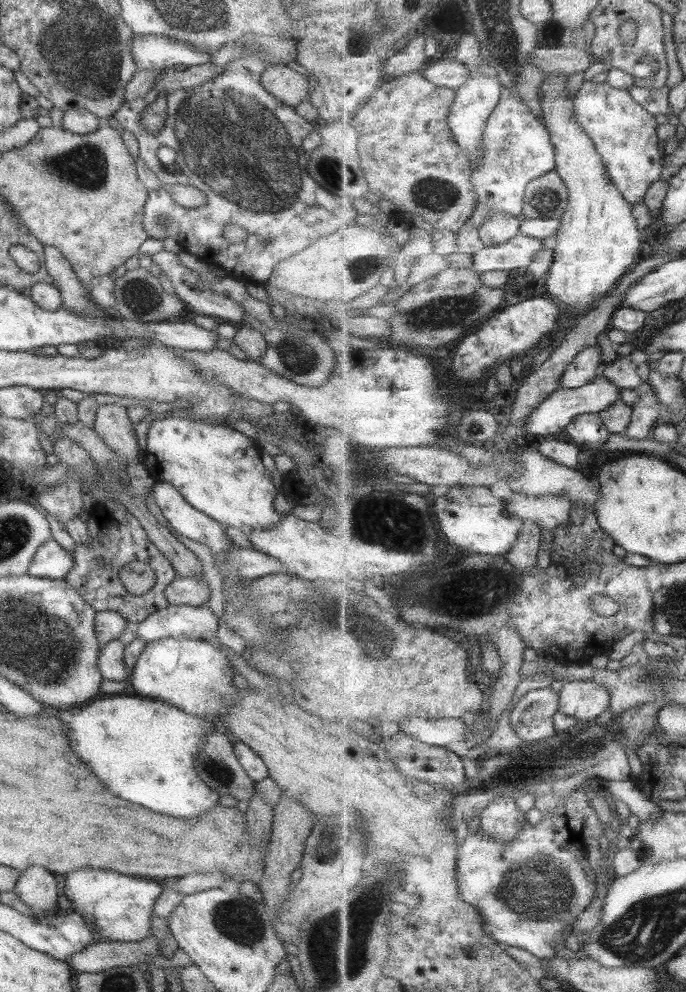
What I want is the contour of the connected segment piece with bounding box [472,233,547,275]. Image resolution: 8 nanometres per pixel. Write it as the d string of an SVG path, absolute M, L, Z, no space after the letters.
M520 234L517 238L504 245L487 247L475 256L476 270L480 275L491 271L511 271L518 268L530 267L536 254L547 248L547 241Z

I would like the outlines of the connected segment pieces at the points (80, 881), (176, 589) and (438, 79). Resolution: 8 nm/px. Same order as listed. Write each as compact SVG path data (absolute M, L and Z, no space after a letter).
M76 870L64 874L64 879L65 884L60 887L60 893L72 902L75 912L90 922L99 940L139 941L152 934L152 908L163 891L161 881L124 876L108 870Z
M180 577L172 580L164 595L170 605L198 606L210 598L210 586L204 577Z
M431 60L428 69L424 72L426 78L440 86L459 89L470 79L470 70L460 61Z

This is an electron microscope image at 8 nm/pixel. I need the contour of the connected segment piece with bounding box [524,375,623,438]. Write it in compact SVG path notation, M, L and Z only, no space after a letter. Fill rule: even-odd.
M600 376L594 383L578 388L560 388L532 416L526 418L526 435L544 436L549 438L567 430L568 426L580 414L601 413L608 410L612 404L620 400L623 388L611 382L606 376Z

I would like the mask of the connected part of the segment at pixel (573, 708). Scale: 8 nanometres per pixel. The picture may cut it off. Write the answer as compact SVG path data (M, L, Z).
M565 681L560 689L560 710L578 721L595 721L612 704L612 691L598 681Z

